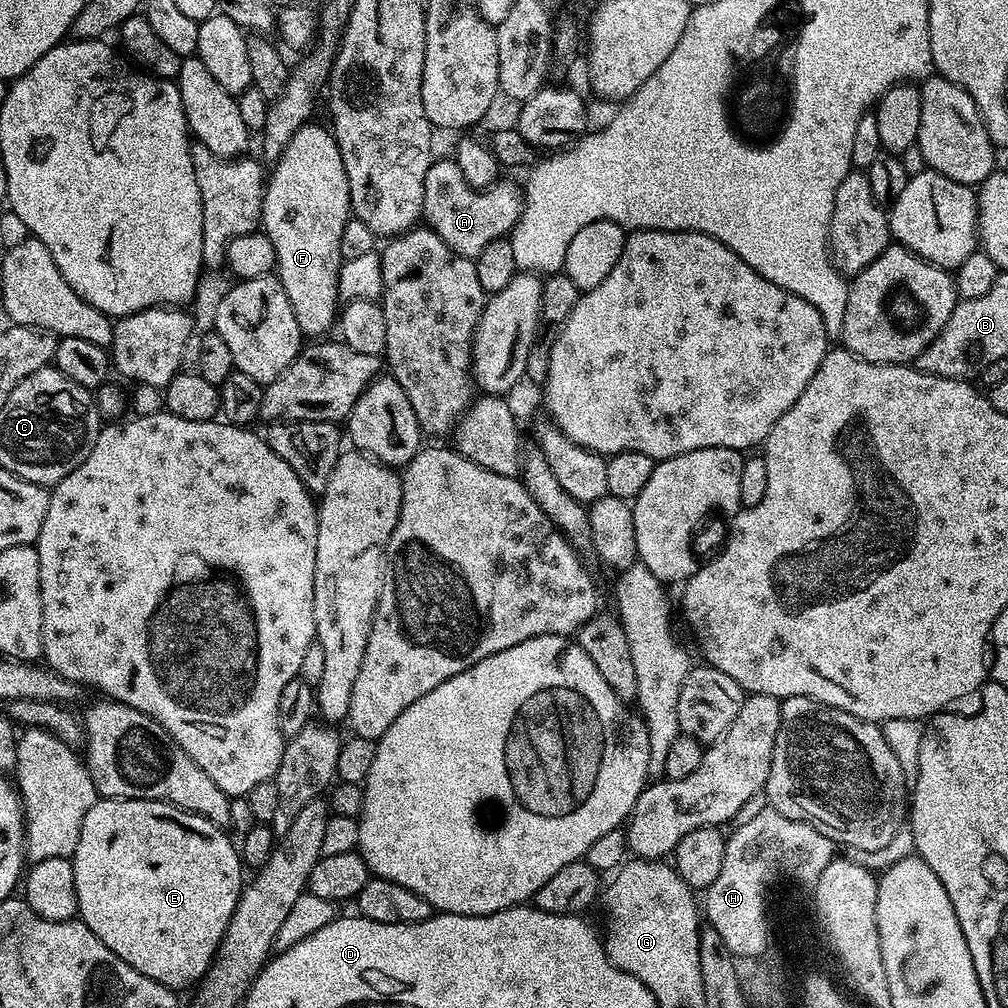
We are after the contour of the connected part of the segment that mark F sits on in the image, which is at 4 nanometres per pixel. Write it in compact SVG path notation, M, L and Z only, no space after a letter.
M316 123L302 125L294 134L294 138L290 138L290 146L286 146L279 159L271 165L260 211L262 230L270 238L270 242L274 242L275 275L282 290L286 290L286 298L290 298L290 306L298 318L300 335L304 338L327 337L331 333L328 331L331 328L333 331L337 323L338 309L342 304L338 290L338 274L342 263L342 230L346 230L346 222L352 211L346 166L342 162L338 142L325 125L323 128Z

